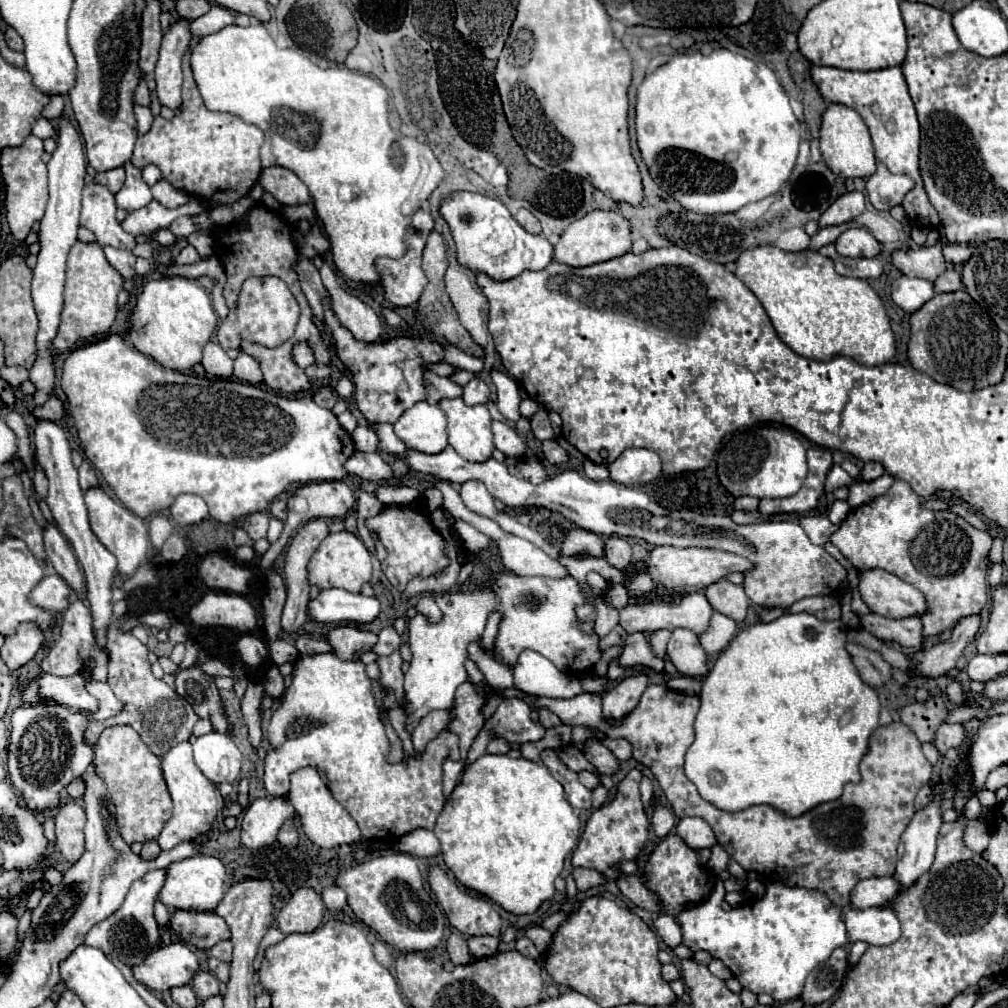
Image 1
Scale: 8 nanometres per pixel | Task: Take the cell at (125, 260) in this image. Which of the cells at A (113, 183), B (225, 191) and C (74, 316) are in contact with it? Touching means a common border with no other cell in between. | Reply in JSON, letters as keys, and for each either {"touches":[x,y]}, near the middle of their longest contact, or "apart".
{"A":"apart","B":"apart","C":{"touches":[111,265]}}

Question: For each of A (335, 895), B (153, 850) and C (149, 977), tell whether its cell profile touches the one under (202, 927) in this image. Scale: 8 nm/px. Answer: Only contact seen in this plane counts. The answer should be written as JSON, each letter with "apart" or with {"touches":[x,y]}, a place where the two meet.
{"A":"apart","B":"apart","C":{"touches":[187,944]}}

